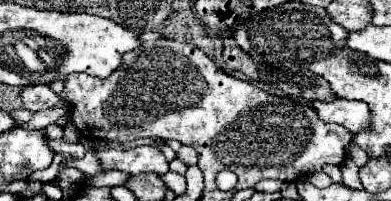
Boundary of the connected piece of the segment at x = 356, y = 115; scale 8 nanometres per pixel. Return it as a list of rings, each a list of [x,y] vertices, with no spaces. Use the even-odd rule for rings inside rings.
[[[335,99],[331,103],[313,101],[311,103],[319,117],[325,123],[337,123],[349,129],[351,133],[365,131],[371,127],[371,111],[369,105],[363,101],[349,101],[349,99]]]

